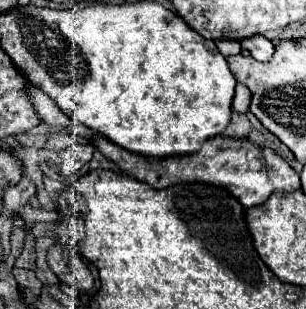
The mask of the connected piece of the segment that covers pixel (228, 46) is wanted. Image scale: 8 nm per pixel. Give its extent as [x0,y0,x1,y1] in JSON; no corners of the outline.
[216,39,242,57]

